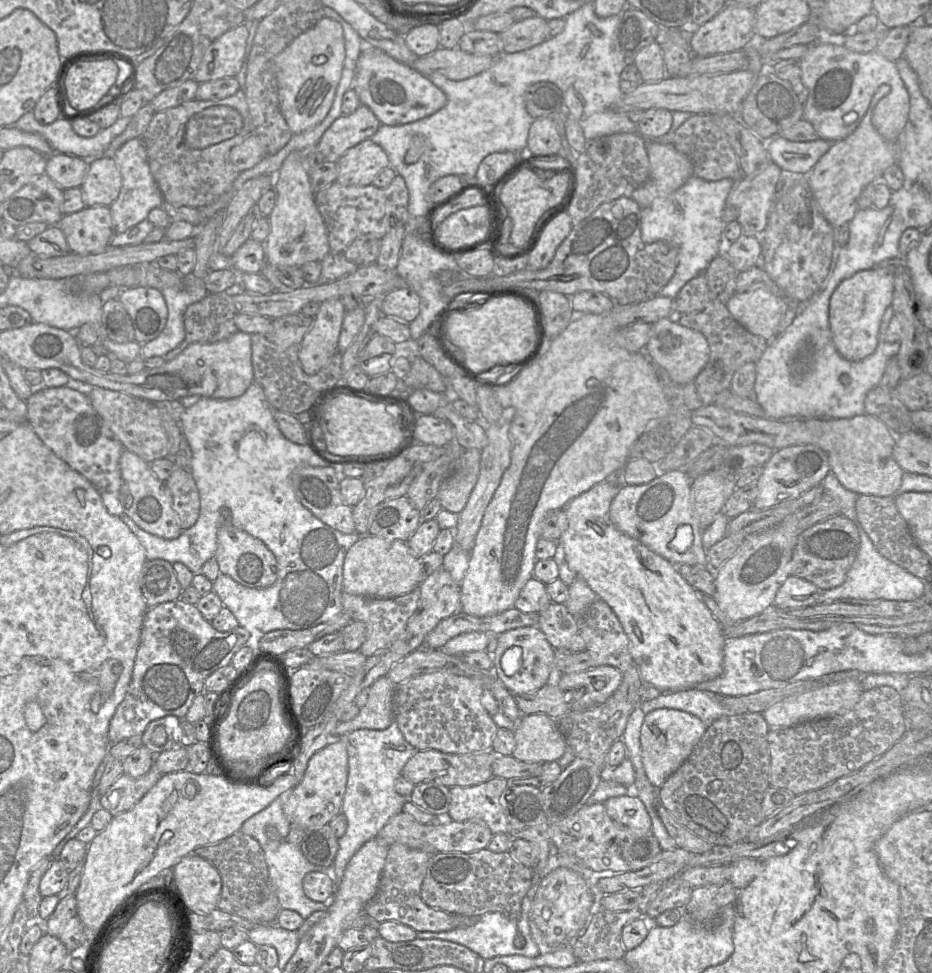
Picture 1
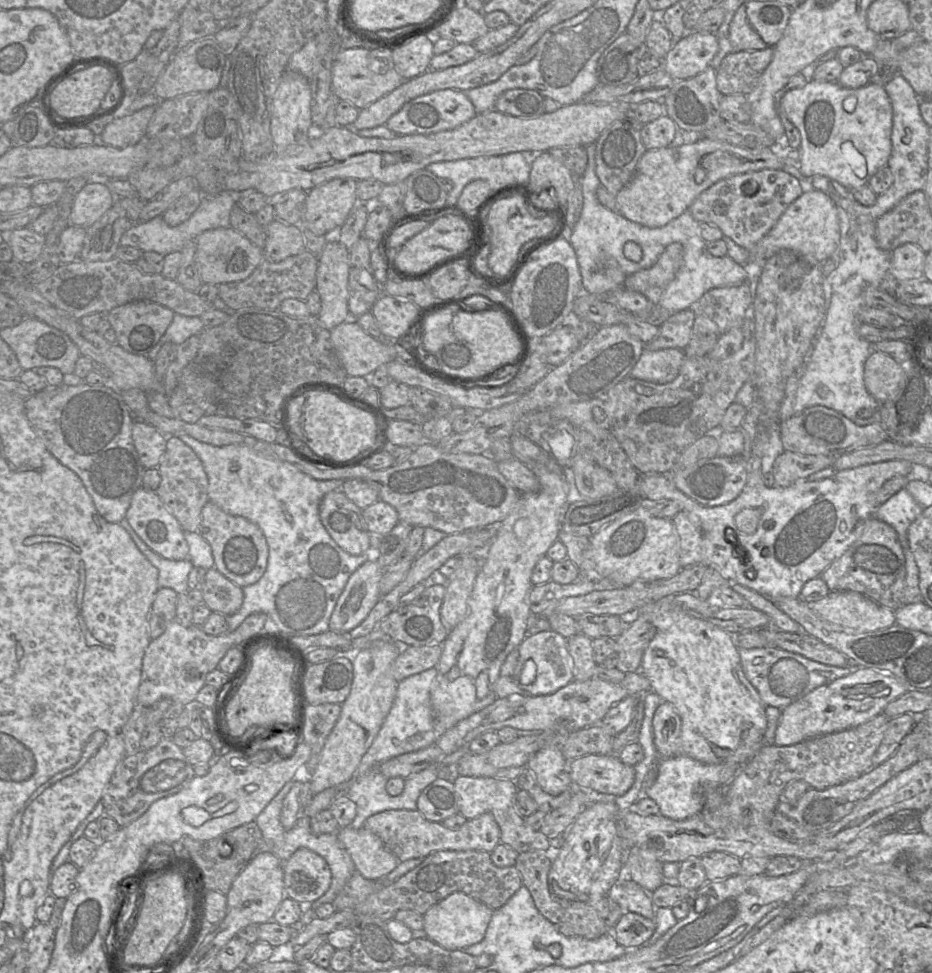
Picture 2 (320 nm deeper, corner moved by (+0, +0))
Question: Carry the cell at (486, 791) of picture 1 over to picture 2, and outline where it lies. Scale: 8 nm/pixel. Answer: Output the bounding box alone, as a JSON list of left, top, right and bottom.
[453,776,549,853]

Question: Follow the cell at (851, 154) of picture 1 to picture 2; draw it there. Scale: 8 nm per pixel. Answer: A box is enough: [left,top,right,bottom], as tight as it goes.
[750,191,840,264]

